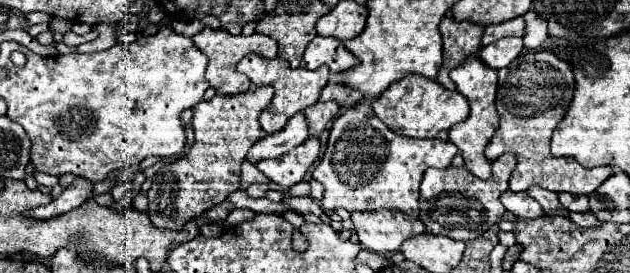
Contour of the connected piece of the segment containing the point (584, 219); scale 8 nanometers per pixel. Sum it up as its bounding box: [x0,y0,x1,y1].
[569,211,599,227]

